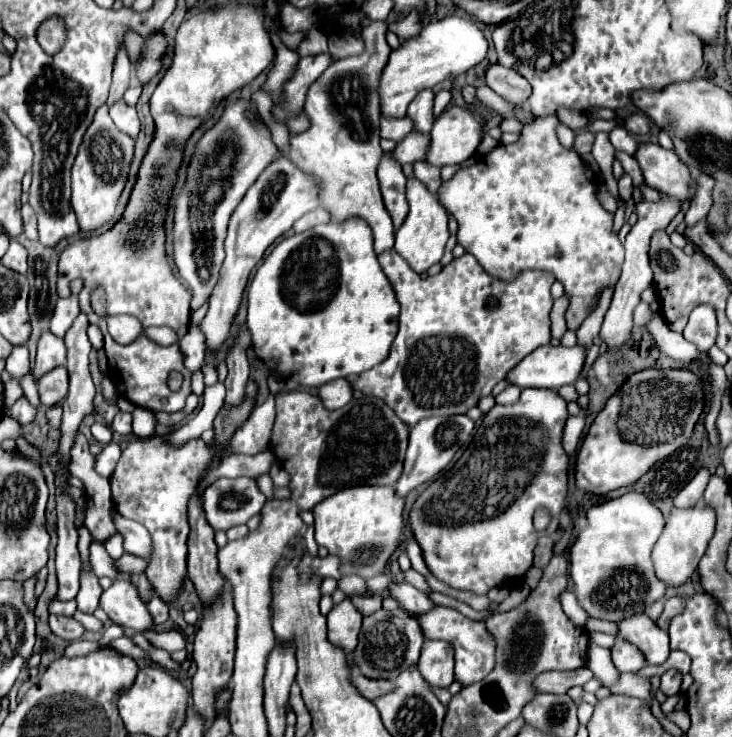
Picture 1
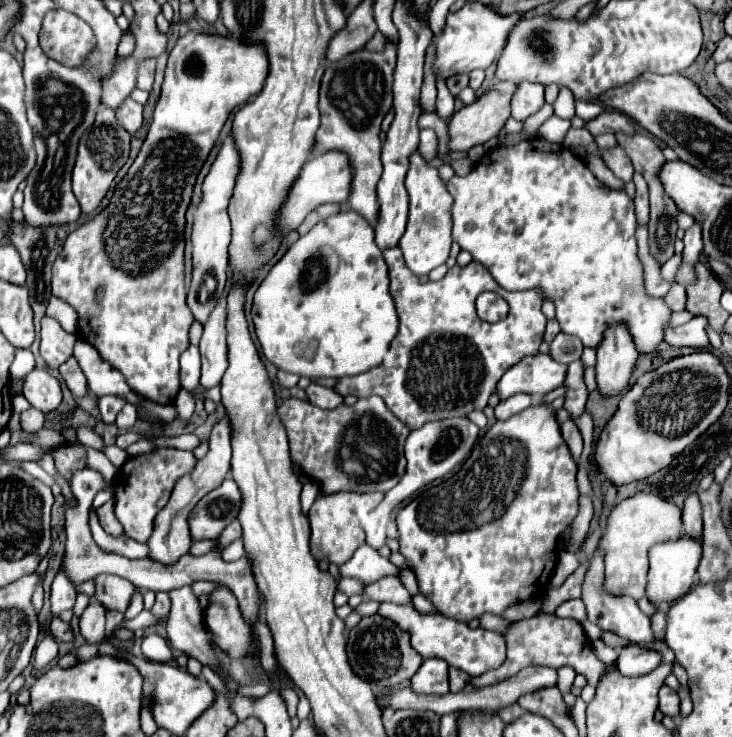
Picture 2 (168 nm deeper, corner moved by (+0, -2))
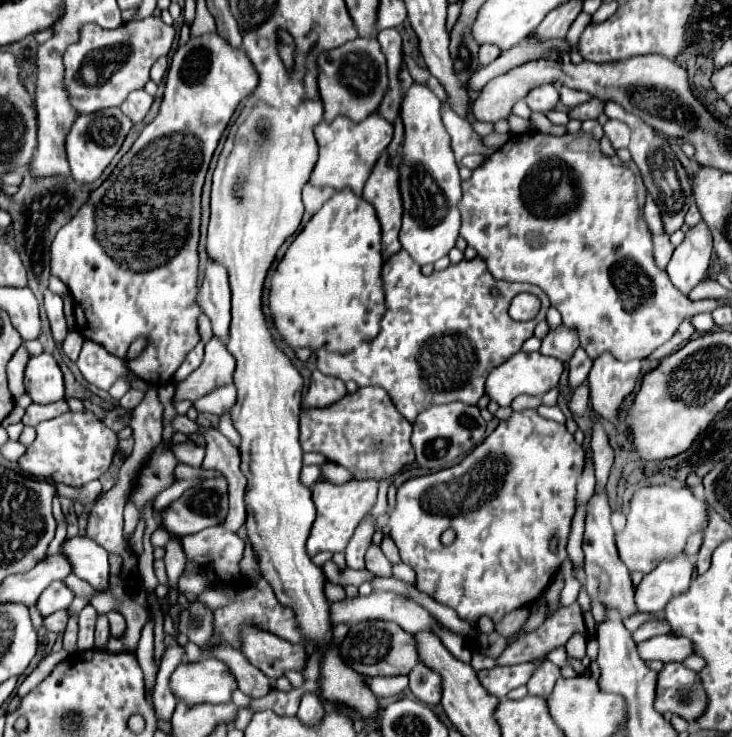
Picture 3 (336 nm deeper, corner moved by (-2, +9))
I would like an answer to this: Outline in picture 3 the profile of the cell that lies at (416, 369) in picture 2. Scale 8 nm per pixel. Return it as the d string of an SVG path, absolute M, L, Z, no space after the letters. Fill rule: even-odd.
M407 251L395 253L389 261L385 261L381 269L381 281L385 291L385 305L387 305L387 317L389 323L381 323L379 335L367 343L363 349L339 355L339 353L327 353L317 351L317 369L325 375L339 377L343 381L355 381L359 387L365 385L377 385L383 387L397 411L413 423L419 411L431 403L451 403L451 401L465 401L471 405L477 405L477 401L485 393L485 379L489 371L503 361L507 361L511 355L515 355L521 345L533 335L533 329L539 321L545 319L549 309L549 297L535 285L527 283L511 283L511 281L499 281L491 277L485 261L481 257L475 257L471 261L463 259L457 265L449 265L445 271L433 271L431 275L423 275L421 267L415 265L411 255ZM497 287L497 295L491 295L491 289ZM517 293L533 293L541 299L541 311L531 321L515 321L509 317L507 309L511 299Z

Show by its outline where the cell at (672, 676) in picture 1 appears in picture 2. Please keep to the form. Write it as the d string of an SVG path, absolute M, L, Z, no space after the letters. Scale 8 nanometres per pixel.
M663 684L659 690L659 710L671 718L679 716L679 696L667 684Z

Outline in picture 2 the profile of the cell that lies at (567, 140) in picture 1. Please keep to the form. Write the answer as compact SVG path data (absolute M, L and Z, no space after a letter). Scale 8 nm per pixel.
M551 116L551 118L539 128L539 136L543 136L543 138L549 140L549 142L563 144L563 140L565 140L569 128L571 128L571 122L569 122L569 120L563 120L563 118Z

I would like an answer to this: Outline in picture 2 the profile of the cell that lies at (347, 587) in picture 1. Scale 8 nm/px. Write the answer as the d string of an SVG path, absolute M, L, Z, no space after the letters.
M385 576L369 586L365 586L363 592L365 600L377 600L377 602L393 602L393 604L413 604L411 602L411 594L407 592L407 588L401 584L401 580L397 576Z

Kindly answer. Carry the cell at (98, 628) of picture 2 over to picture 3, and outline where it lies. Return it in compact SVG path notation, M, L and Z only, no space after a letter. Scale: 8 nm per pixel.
M99 615L97 627L95 627L95 649L105 649L109 637L111 637L111 633L109 633L109 621L107 621L105 615Z

